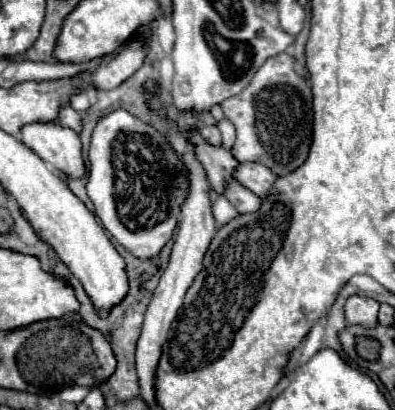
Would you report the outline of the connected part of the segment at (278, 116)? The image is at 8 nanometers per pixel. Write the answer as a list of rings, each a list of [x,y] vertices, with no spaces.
[[[280,53],[270,57],[254,75],[252,83],[222,103],[224,115],[236,127],[236,143],[230,153],[240,163],[262,163],[278,177],[296,171],[310,153],[312,143],[312,91],[304,77],[294,71],[294,57]]]

